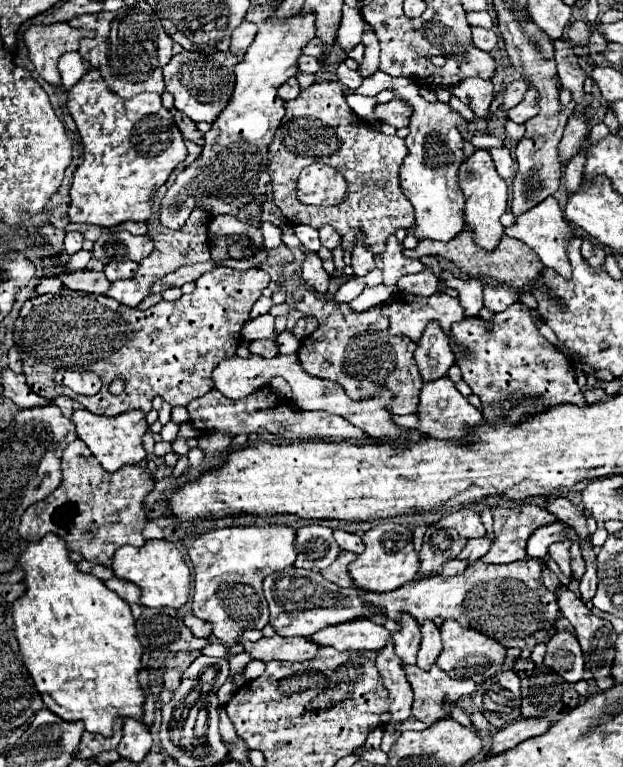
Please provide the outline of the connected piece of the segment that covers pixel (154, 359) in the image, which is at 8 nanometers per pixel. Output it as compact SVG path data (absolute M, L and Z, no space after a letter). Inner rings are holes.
M218 267L210 273L204 273L196 281L196 289L190 295L182 295L178 301L160 301L146 311L124 307L122 303L106 297L106 295L88 295L88 293L72 293L72 295L36 295L28 299L20 315L14 321L14 345L20 351L24 375L28 387L52 401L58 395L68 395L84 409L96 415L120 415L130 409L152 409L152 399L160 395L170 405L188 405L192 399L206 395L212 389L212 371L222 361L236 353L240 343L240 329L244 321L248 321L248 313L252 305L262 297L262 289L270 283L270 275L262 269L246 269L238 271L232 267ZM60 369L72 371L92 371L102 379L102 389L98 395L78 395L70 389L58 387L54 381L54 373ZM114 377L126 379L126 389L122 395L110 395L108 383Z

